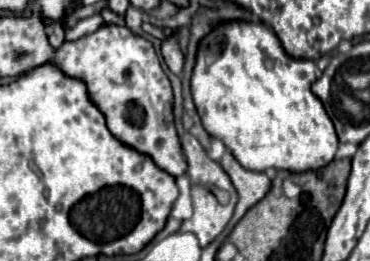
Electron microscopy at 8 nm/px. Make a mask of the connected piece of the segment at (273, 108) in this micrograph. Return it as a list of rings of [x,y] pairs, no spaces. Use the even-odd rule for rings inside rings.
[[[249,22],[219,24],[217,30],[205,36],[199,44],[197,58],[199,62],[193,68],[191,92],[201,122],[213,138],[221,140],[233,152],[243,168],[255,172],[275,168],[287,170],[291,174],[301,174],[307,170],[325,168],[329,162],[333,162],[339,140],[321,100],[311,92],[313,82],[321,74],[313,60],[289,56],[271,28],[265,24]]]

